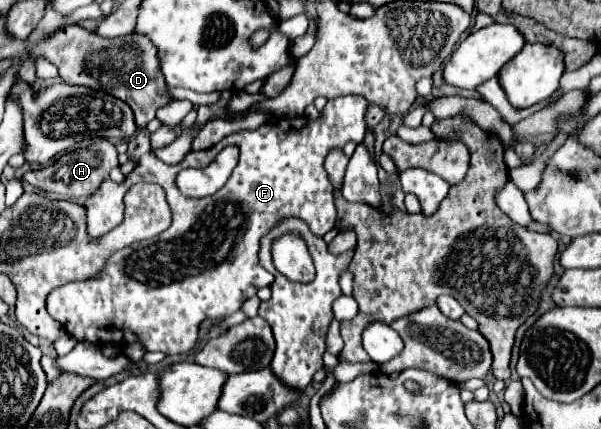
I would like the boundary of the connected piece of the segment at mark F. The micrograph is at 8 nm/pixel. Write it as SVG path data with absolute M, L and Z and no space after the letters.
M346 95L346 97L330 99L318 119L308 119L308 117L276 119L254 131L240 131L238 135L224 137L220 143L216 143L210 149L222 149L226 145L238 143L240 161L232 177L224 185L224 189L204 199L184 197L174 185L178 167L176 165L168 167L152 153L146 153L136 165L136 169L124 179L124 183L116 185L114 181L108 179L86 201L88 235L100 237L102 233L108 233L112 227L116 227L122 221L122 213L124 213L122 199L126 191L140 181L158 183L166 191L166 199L172 211L172 225L164 233L152 239L132 243L130 247L116 251L96 279L56 287L48 295L48 313L58 323L62 323L62 327L78 341L96 343L102 339L102 333L108 333L108 337L112 337L120 345L142 341L148 351L162 351L166 355L190 351L198 339L198 327L204 319L228 317L234 311L238 311L246 299L254 297L260 287L272 285L274 281L272 273L268 273L258 261L260 237L264 237L270 229L274 229L280 221L288 217L302 219L310 227L310 231L318 237L324 237L336 225L334 187L326 175L324 159L330 153L330 149L342 149L348 141L354 141L356 145L362 143L368 131L368 127L364 125L366 111L368 111L368 101L364 97Z

